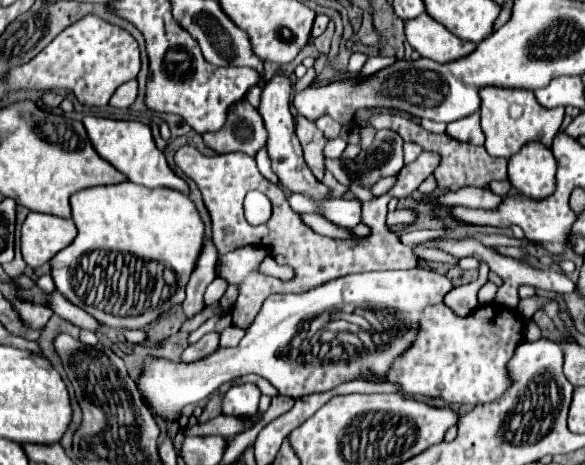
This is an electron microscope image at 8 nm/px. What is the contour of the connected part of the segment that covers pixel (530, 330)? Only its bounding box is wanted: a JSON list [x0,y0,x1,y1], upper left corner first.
[523,319,541,342]

